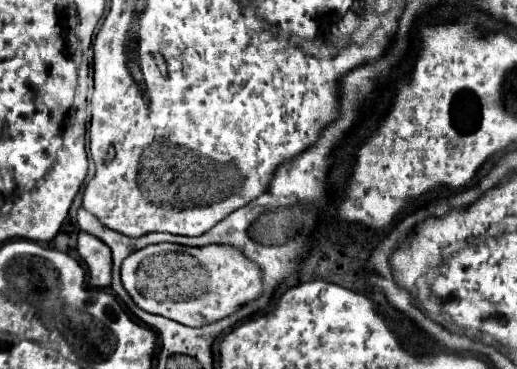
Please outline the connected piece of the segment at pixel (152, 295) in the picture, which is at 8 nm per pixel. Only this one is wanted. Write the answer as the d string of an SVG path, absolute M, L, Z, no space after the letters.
M181 244L145 246L125 258L121 282L139 308L185 326L219 322L263 294L261 266L229 244L209 244L201 248Z

